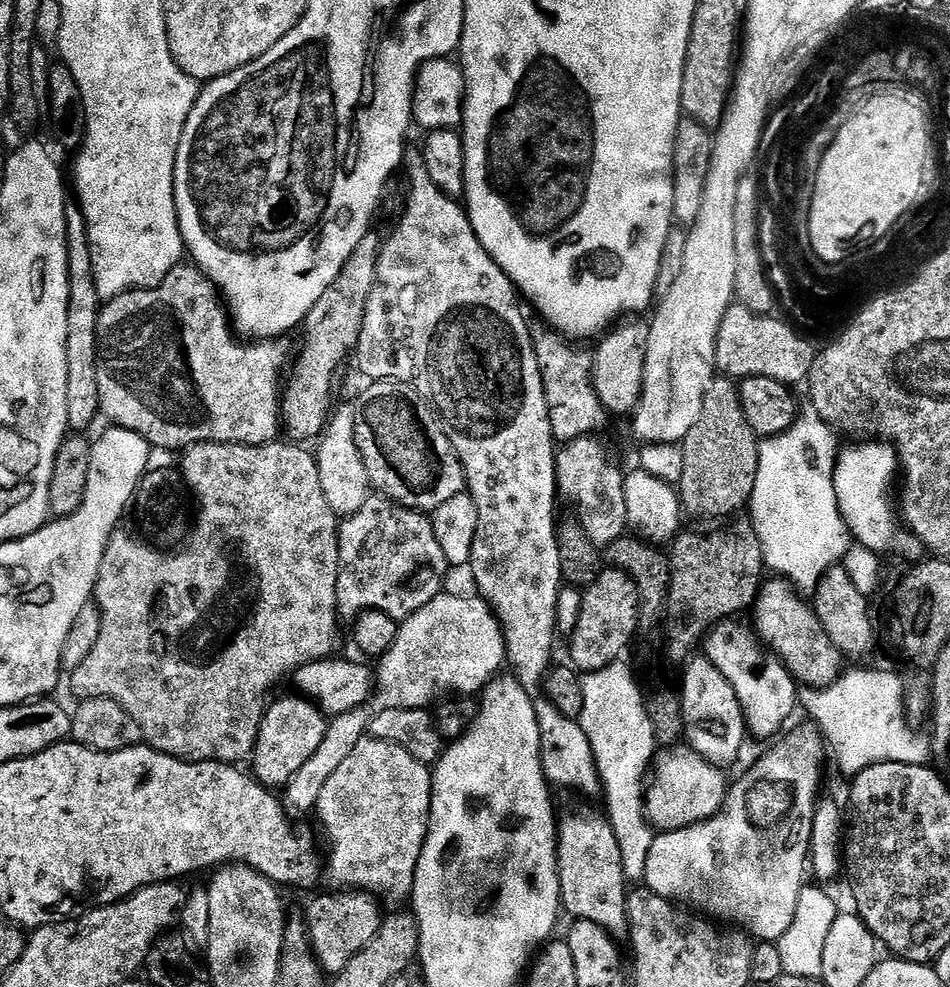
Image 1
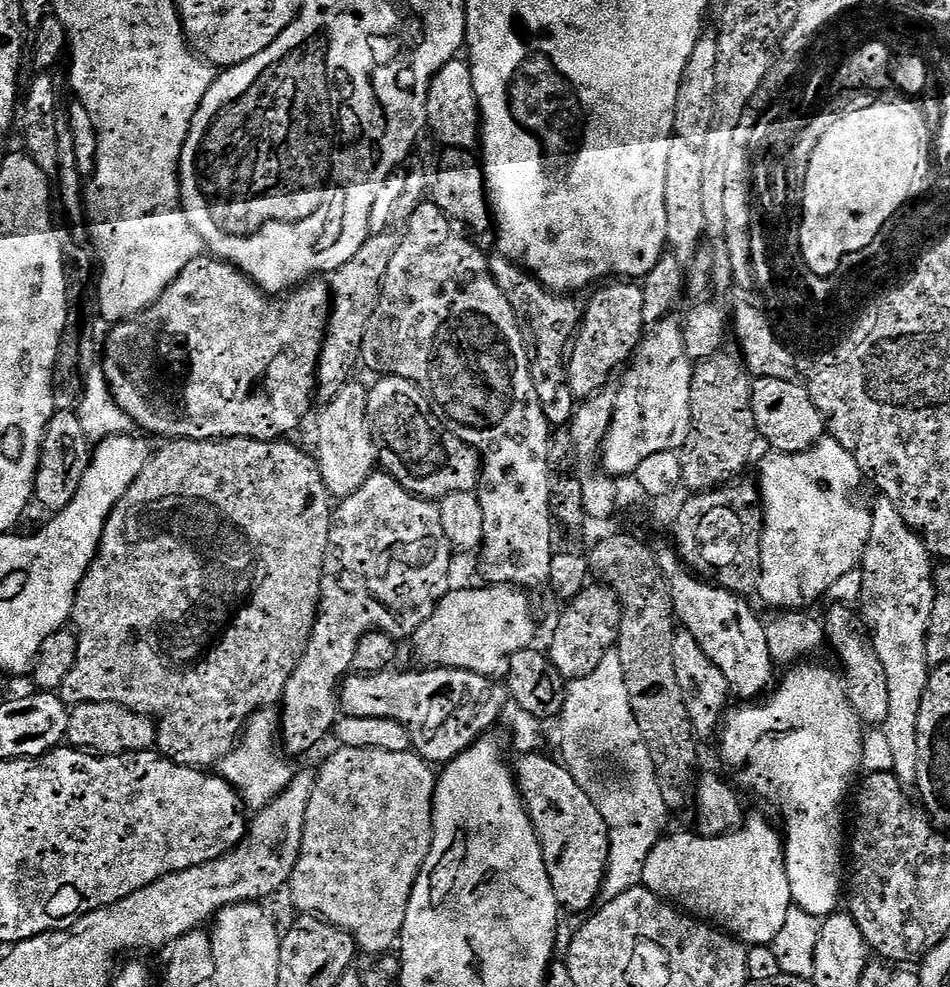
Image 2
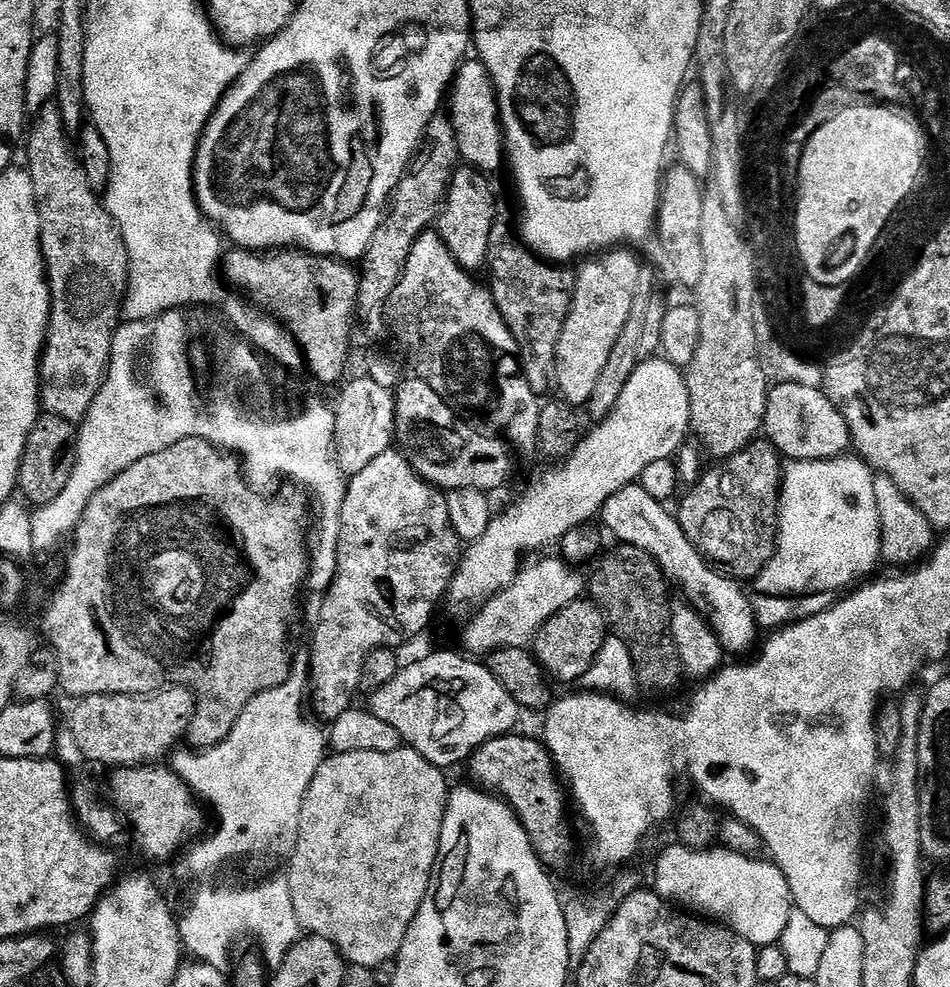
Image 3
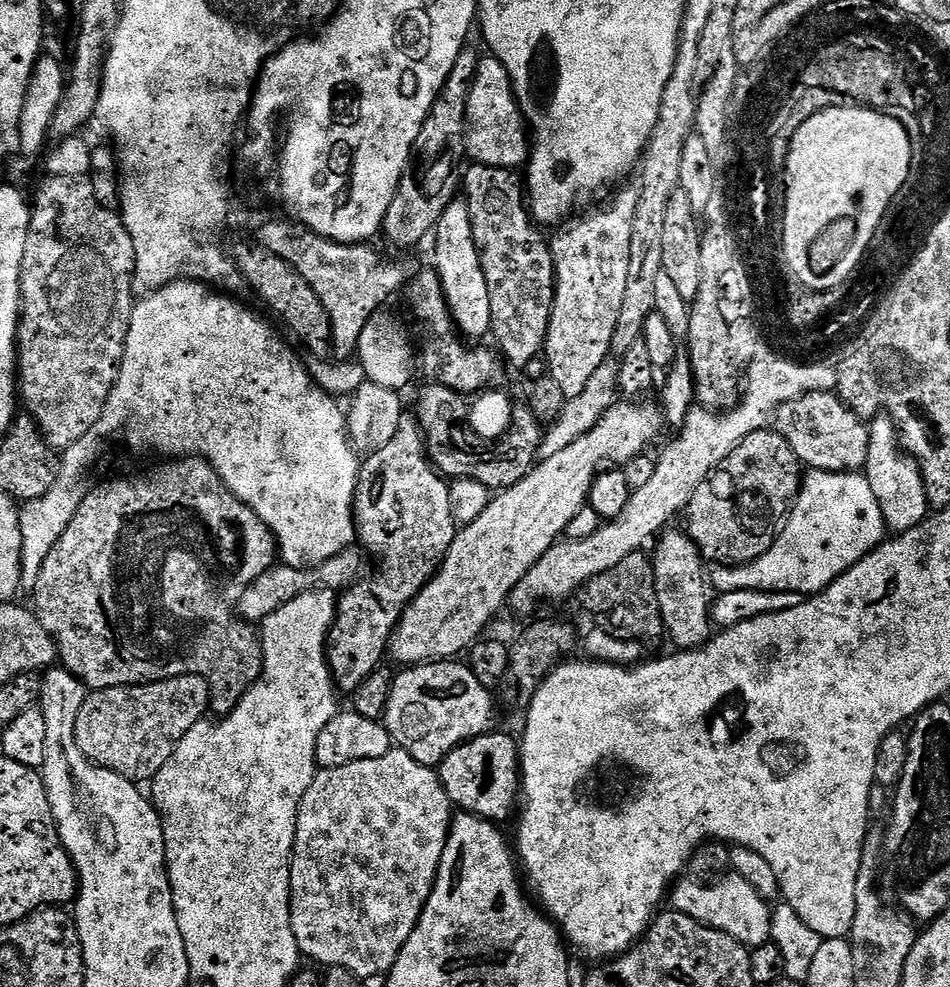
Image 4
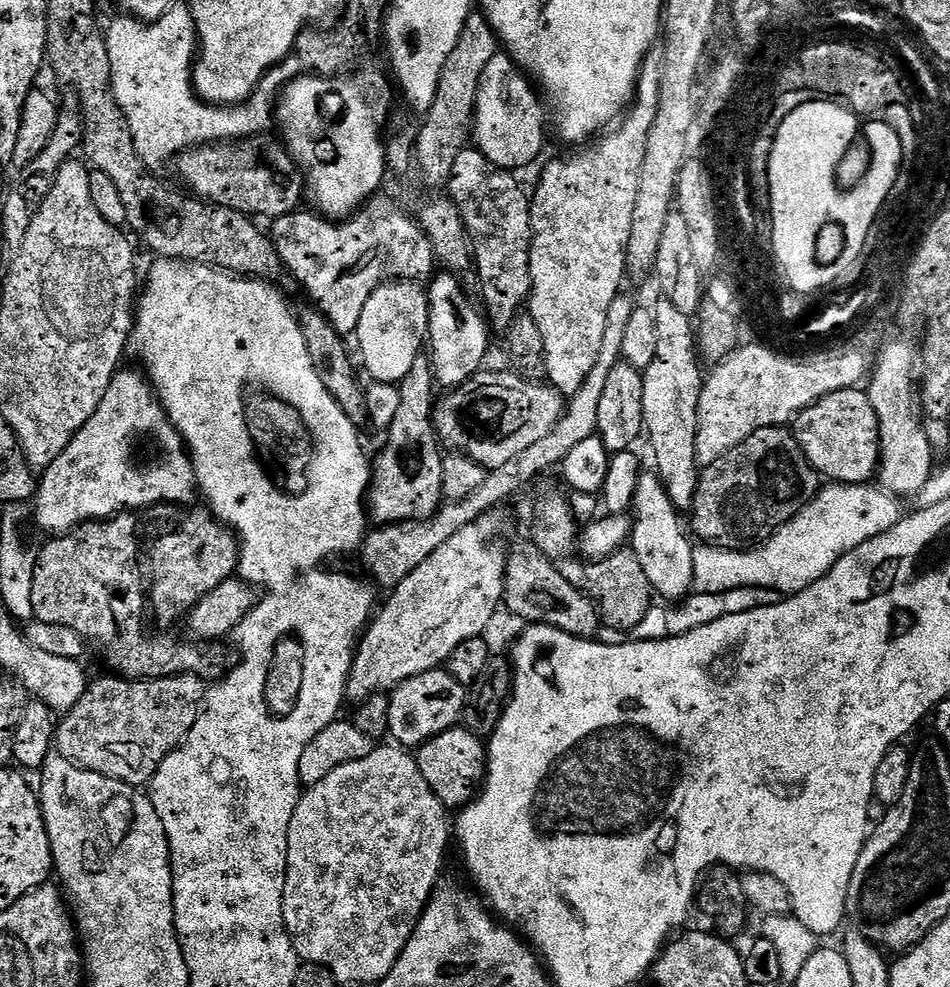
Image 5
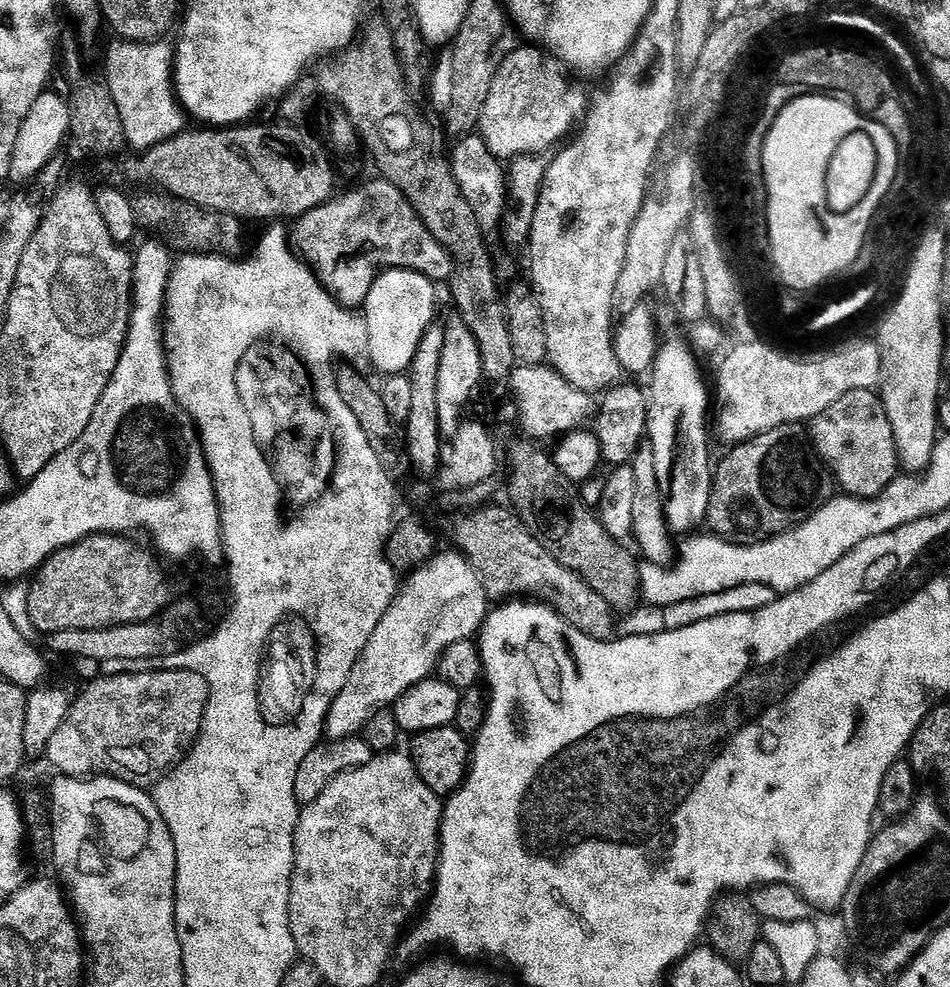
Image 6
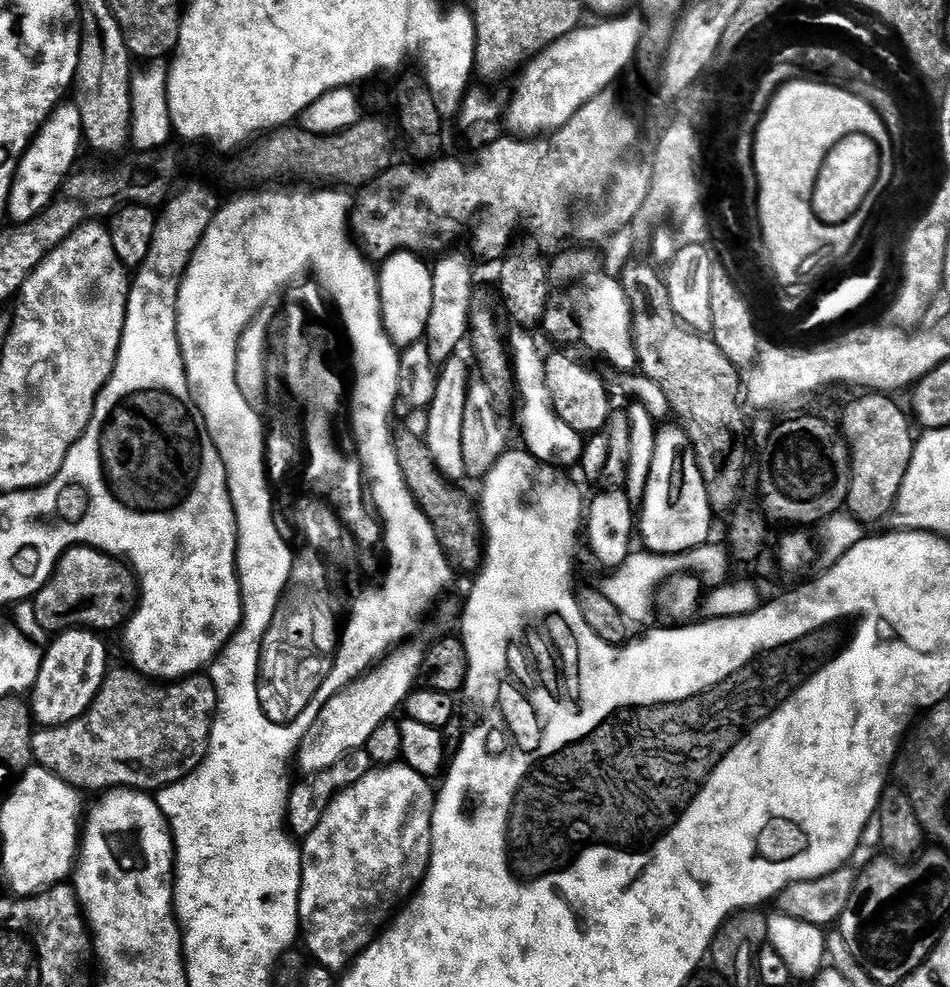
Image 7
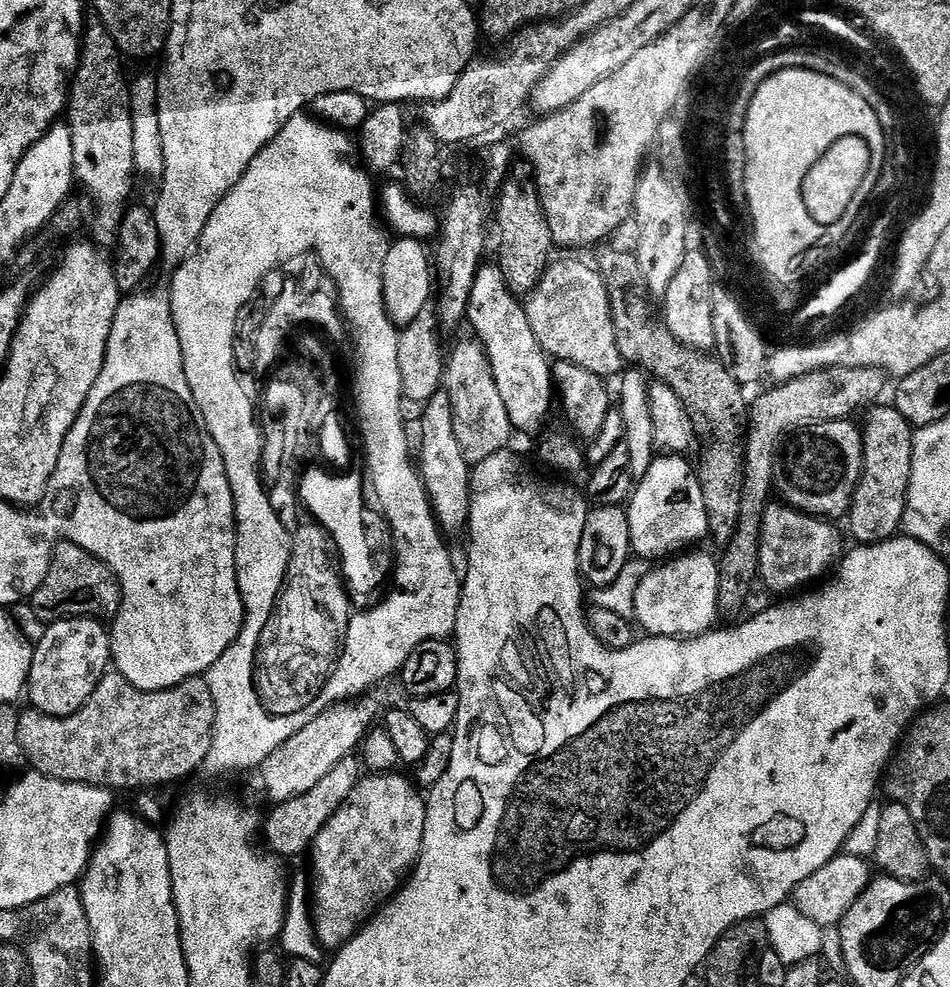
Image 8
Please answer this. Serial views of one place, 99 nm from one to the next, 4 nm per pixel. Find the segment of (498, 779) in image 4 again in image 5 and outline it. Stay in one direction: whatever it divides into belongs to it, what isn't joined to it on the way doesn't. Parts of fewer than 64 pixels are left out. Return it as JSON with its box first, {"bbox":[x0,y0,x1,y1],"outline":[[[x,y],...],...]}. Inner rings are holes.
{"bbox":[414,726,488,810],"outline":[[[457,726],[446,730],[442,734],[430,738],[425,744],[421,744],[419,748],[415,749],[414,755],[418,770],[422,770],[422,778],[426,778],[426,782],[430,782],[430,790],[434,790],[434,794],[438,794],[438,798],[444,803],[445,808],[463,810],[476,799],[481,791],[486,779],[488,750],[485,741],[477,736],[470,727]]]}

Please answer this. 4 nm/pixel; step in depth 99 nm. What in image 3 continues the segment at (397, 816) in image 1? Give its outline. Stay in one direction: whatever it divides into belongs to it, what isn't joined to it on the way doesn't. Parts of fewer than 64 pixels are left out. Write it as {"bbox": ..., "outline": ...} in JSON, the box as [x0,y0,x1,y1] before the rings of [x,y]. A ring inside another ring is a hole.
{"bbox":[286,746,450,969],"outline":[[[407,746],[398,750],[390,750],[390,754],[378,754],[374,750],[358,750],[354,754],[337,752],[325,755],[318,766],[318,774],[314,774],[314,782],[306,790],[306,798],[302,802],[302,814],[298,822],[298,834],[292,861],[288,864],[286,879],[290,886],[290,898],[294,898],[294,914],[298,914],[298,922],[305,933],[321,936],[340,949],[341,956],[349,965],[357,964],[367,968],[379,969],[379,964],[395,961],[400,955],[400,947],[426,898],[428,888],[432,884],[432,874],[436,870],[436,859],[442,838],[442,822],[448,805],[450,783],[443,771],[435,768],[422,754],[418,754]]]}

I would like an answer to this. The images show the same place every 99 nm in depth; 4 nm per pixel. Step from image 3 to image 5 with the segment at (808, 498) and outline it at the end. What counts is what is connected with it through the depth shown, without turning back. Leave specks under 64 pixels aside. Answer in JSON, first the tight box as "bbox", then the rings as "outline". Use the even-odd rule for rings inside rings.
{"bbox":[692,483,902,594],"outline":[[[829,483],[821,487],[816,497],[791,522],[769,535],[761,548],[752,546],[747,550],[733,550],[720,546],[697,547],[692,579],[695,591],[717,591],[716,560],[720,559],[724,559],[723,590],[770,588],[780,594],[806,590],[831,571],[843,556],[862,546],[862,542],[893,528],[902,519],[899,502],[895,495],[889,495],[871,483]]]}

